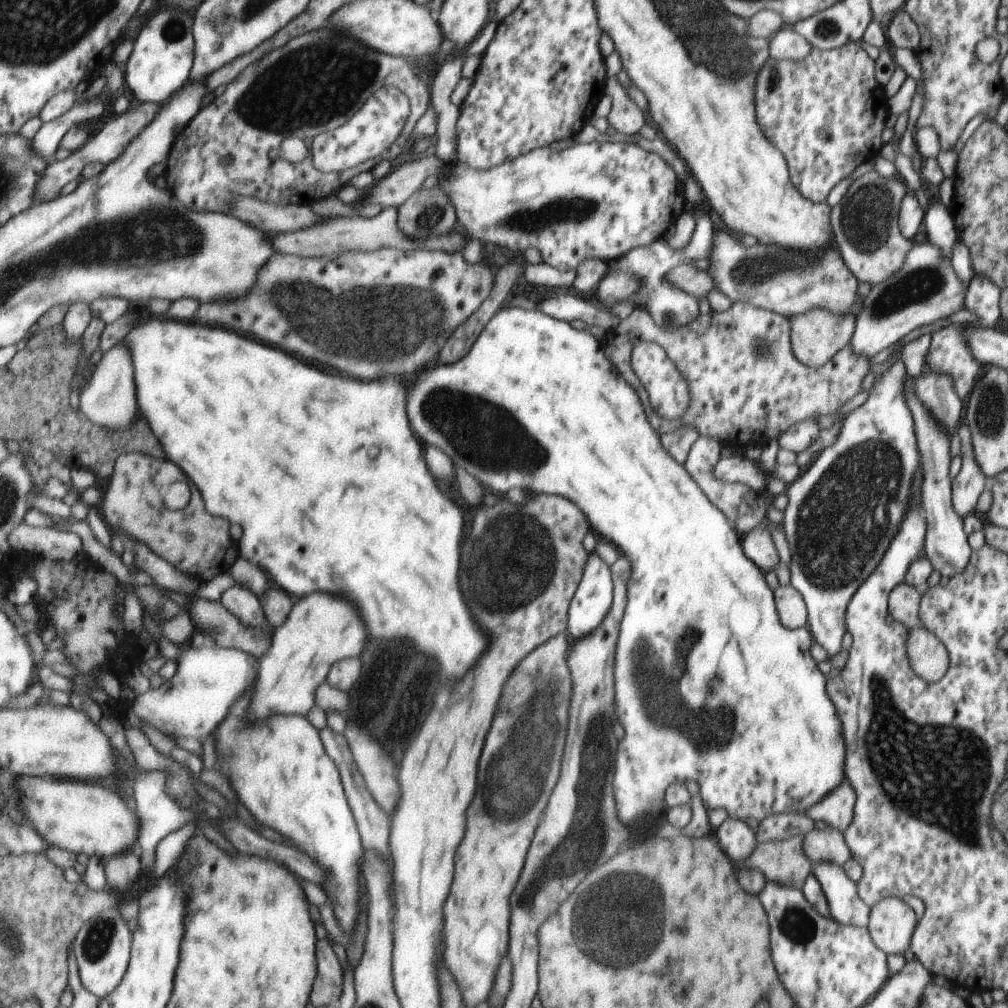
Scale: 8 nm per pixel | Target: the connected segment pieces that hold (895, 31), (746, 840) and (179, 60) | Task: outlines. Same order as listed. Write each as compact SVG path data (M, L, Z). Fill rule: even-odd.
M904 9L893 14L892 22L885 33L888 42L895 48L909 48L914 51L920 46L919 25L914 24L914 20Z
M726 819L716 830L716 836L724 852L732 860L746 860L757 845L755 832L742 820Z
M179 7L161 9L135 40L135 47L125 67L127 86L142 103L166 102L177 93L192 76L196 64L195 15Z

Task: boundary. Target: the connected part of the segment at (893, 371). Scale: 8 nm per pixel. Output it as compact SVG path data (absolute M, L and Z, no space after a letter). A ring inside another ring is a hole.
M894 358L892 366L884 374L878 376L874 390L870 392L866 402L847 414L834 444L824 448L818 454L818 457L808 464L809 466L802 473L802 476L799 476L790 486L787 486L785 492L788 496L788 505L784 510L782 526L790 547L790 585L796 589L796 592L802 593L808 605L808 629L814 634L817 644L828 652L828 659L834 658L842 648L842 636L846 634L847 625L846 606L850 606L848 602L851 602L850 598L854 598L852 594L859 590L863 581L879 566L880 560L888 552L888 546L896 538L896 532L900 532L900 524L904 524L904 514L908 512L908 502L910 502L910 496L912 496L912 480L916 478L916 470L920 468L921 454L918 452L919 441L915 431L915 417L912 416L911 408L908 408L906 400L906 378L908 378L908 370L906 370L904 360Z

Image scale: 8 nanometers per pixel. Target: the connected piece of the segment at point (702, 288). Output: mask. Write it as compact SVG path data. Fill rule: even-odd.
M692 263L680 264L668 270L665 280L676 291L688 293L691 297L704 297L712 290L716 291L716 282L706 270L698 270Z

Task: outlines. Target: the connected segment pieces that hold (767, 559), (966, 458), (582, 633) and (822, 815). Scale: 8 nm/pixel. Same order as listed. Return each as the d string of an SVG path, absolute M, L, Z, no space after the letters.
M760 524L744 535L744 552L764 572L771 572L780 563L779 551L776 548L775 540L772 540L772 533L766 525Z
M962 424L958 434L960 434L961 440L962 466L956 478L951 482L952 510L956 510L954 514L958 514L960 520L963 520L976 509L976 502L978 502L980 494L984 492L988 479L982 474L982 470L974 458L972 432L968 425Z
M592 551L568 612L568 634L580 640L592 634L604 622L612 601L613 582L610 566Z
M844 778L842 786L836 788L836 792L832 792L832 796L824 796L824 800L820 800L812 808L808 808L805 815L810 816L814 821L823 821L828 826L844 832L852 824L855 803L855 788L852 788L850 782Z

